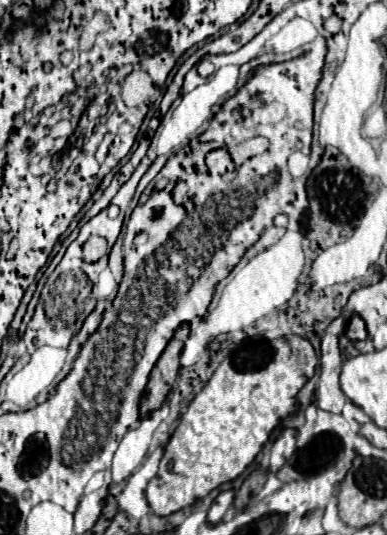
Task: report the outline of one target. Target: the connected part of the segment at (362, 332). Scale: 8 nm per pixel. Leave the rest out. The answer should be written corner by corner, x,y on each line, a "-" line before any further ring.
351,318
349,324
347,324
347,330
345,330
345,336
347,336
351,342
367,340
367,330
365,330
365,326
363,326
363,320
361,320
361,318

